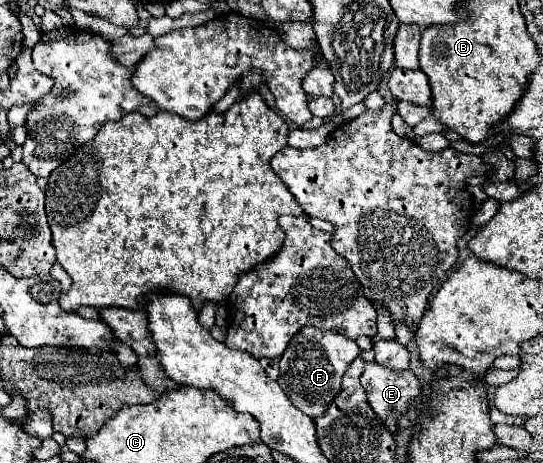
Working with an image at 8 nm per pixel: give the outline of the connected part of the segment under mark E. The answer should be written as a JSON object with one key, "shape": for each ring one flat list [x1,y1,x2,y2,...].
{"shape":[[376,360,364,364,360,382,368,394,372,410,392,432,398,430,398,420,414,404,414,398,420,398,420,382,412,370,394,372]]}

